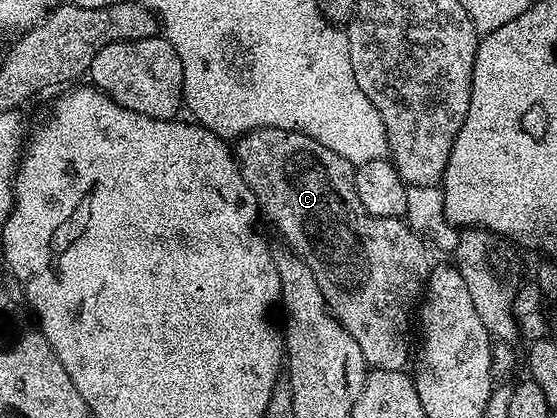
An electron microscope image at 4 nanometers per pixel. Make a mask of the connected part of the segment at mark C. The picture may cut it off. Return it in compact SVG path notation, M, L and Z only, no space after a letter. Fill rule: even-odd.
M282 128L252 130L235 139L234 153L237 162L240 163L240 171L250 188L250 192L254 192L256 205L263 221L265 218L280 233L280 238L284 241L281 243L292 253L298 255L306 264L306 268L310 268L310 272L314 274L314 280L318 282L318 288L322 290L322 296L326 300L328 309L342 324L342 328L346 328L346 332L350 332L350 336L354 336L354 341L358 343L358 348L362 348L362 356L368 361L369 367L372 370L404 370L407 367L407 362L408 365L410 362L408 333L411 330L413 333L414 330L414 307L421 301L424 286L428 283L430 261L428 262L429 247L426 245L425 239L417 234L404 218L370 216L366 212L366 208L362 208L362 200L358 200L358 192L354 188L356 171L352 163L342 160L337 154L330 152L330 148L322 148L322 144L318 144L318 140L310 140L310 136L306 136L302 132L283 130Z

